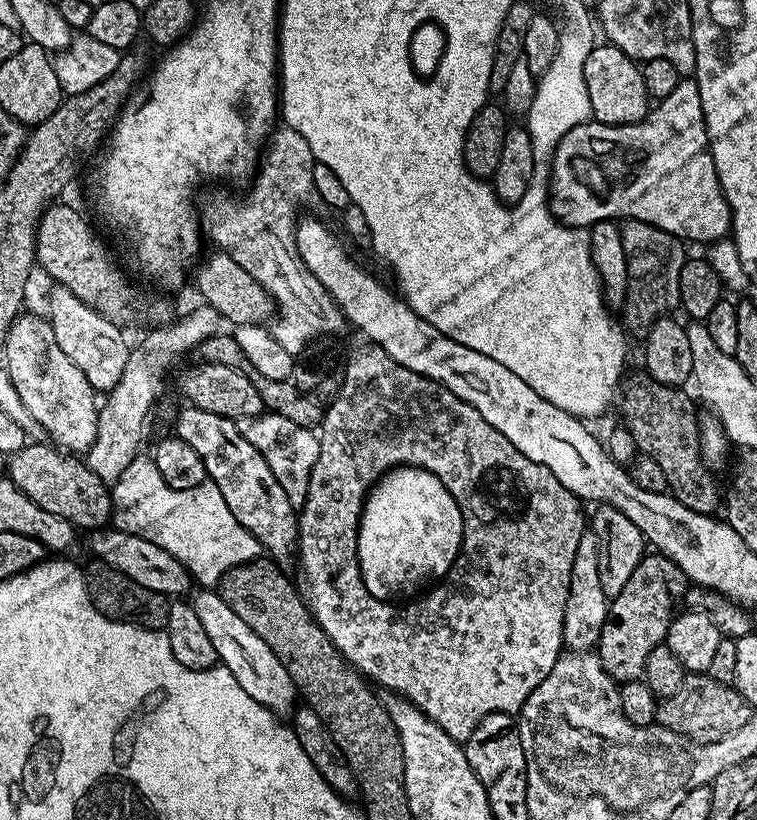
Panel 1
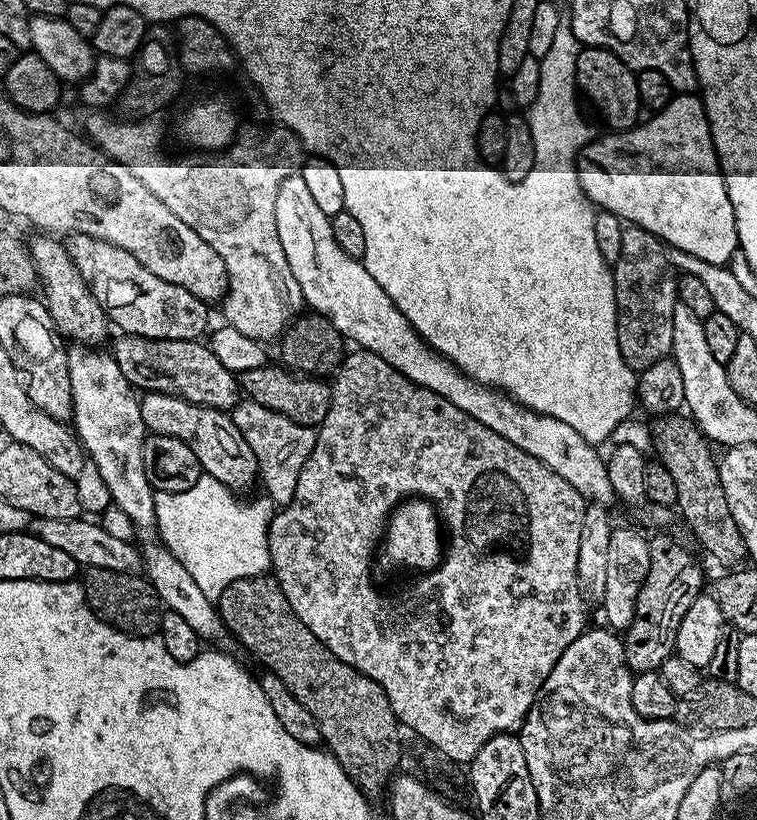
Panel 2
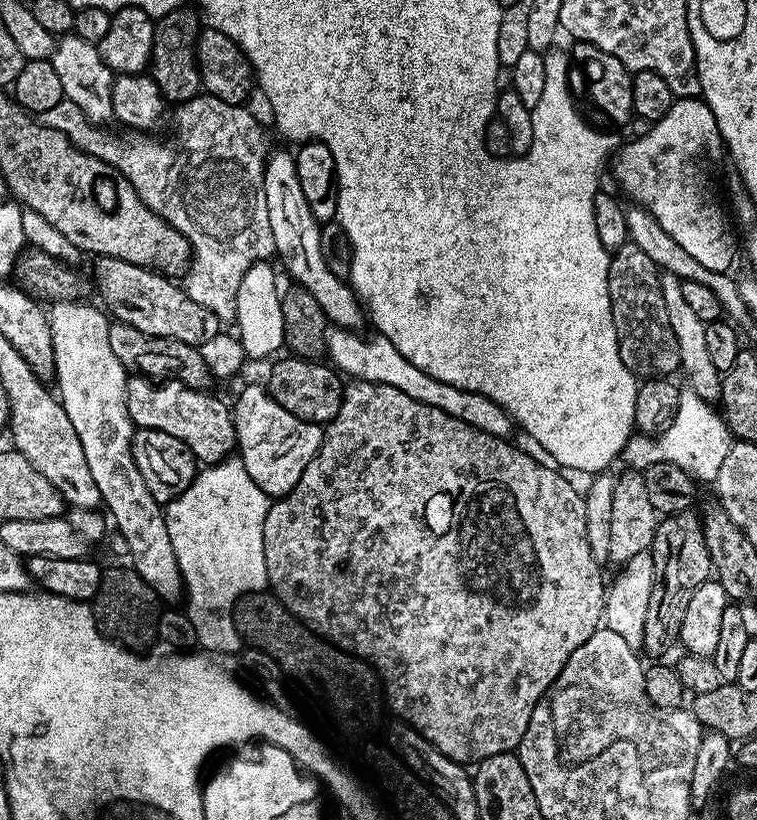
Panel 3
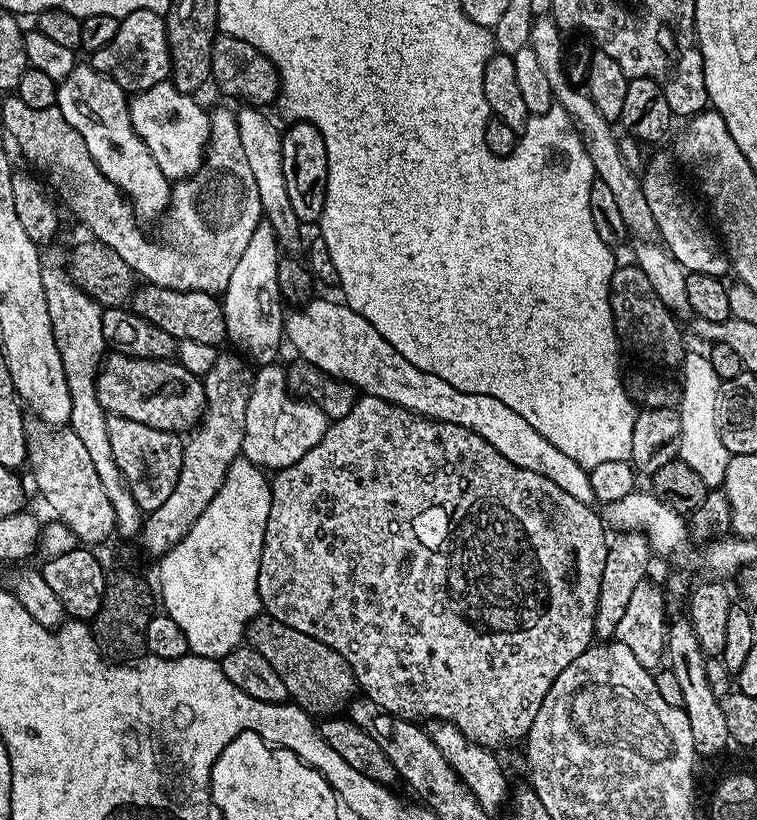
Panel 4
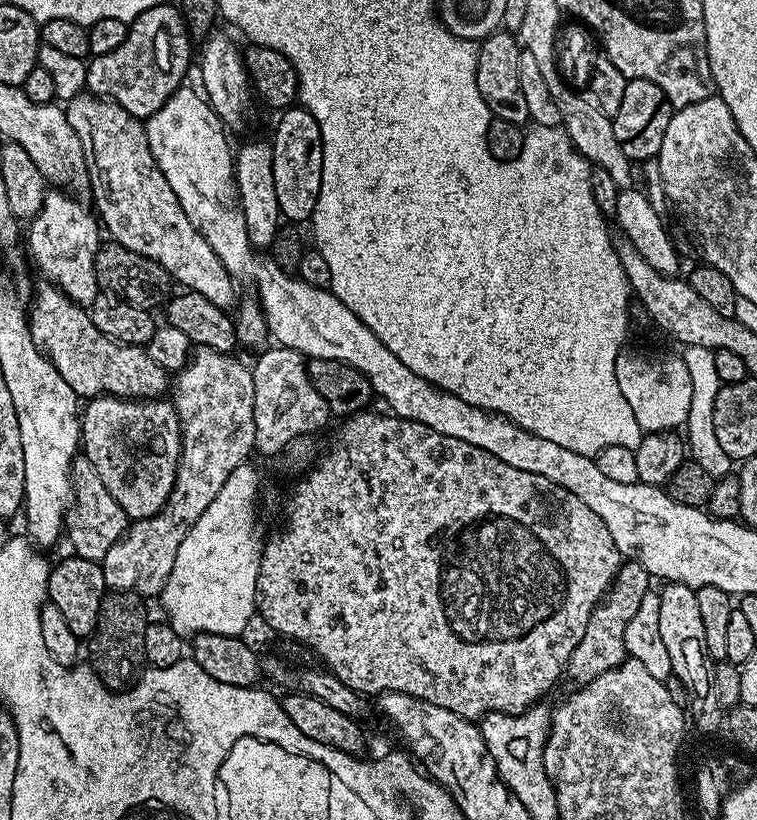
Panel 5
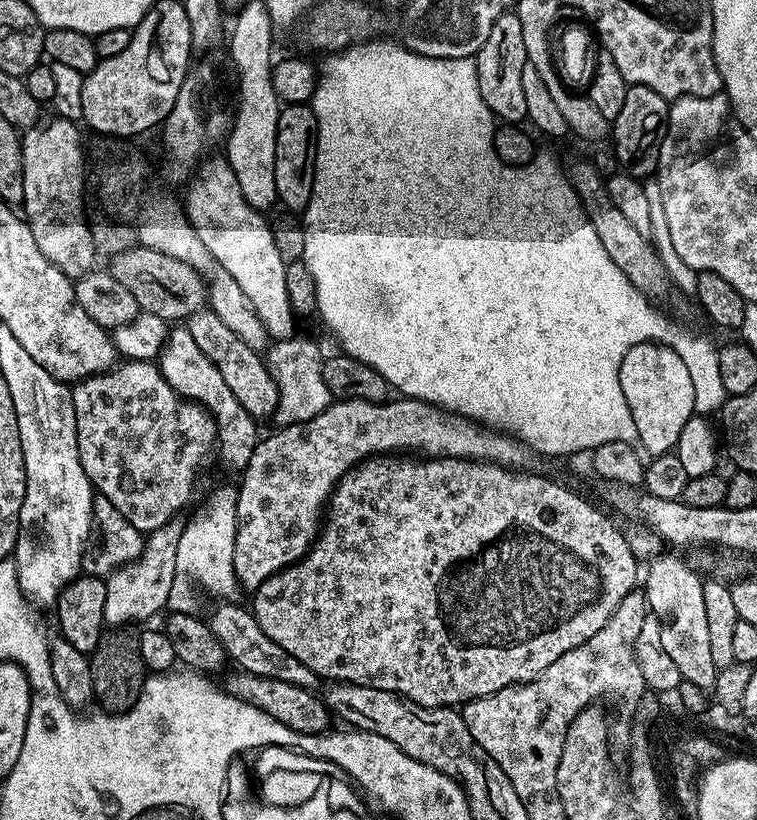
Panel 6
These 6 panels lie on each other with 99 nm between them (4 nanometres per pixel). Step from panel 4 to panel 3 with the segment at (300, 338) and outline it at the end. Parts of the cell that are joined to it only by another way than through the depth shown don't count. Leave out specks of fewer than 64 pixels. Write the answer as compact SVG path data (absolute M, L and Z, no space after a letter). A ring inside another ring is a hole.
M337 326L328 333L327 359L345 377L394 386L394 390L402 390L402 394L410 394L410 398L414 398L418 402L426 402L426 406L438 406L438 410L446 410L446 414L458 418L486 434L511 437L514 421L505 408L498 406L482 394L458 390L458 386L446 386L446 382L438 382L438 378L430 378L430 374L418 370L418 366L414 366L414 362L406 362L406 358L402 358L402 354L398 354L398 350L394 350L394 346L384 336L371 334L372 336L360 337L360 334L359 331Z

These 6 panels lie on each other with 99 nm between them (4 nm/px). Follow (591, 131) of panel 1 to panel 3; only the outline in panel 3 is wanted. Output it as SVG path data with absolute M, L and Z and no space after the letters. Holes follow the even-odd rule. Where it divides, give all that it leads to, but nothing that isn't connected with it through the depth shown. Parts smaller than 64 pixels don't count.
M676 98L664 117L649 128L652 128L649 132L644 132L637 140L630 141L617 154L616 161L612 164L612 172L616 175L621 190L632 199L633 205L654 214L658 226L662 226L662 230L666 230L666 234L670 234L670 238L674 238L674 242L678 242L678 246L682 246L682 250L690 254L690 258L702 262L706 270L728 272L736 260L738 236L736 240L731 226L728 225L728 216L716 197L716 188L712 185L712 163L725 151L718 122L714 122L714 110L710 110L703 98Z

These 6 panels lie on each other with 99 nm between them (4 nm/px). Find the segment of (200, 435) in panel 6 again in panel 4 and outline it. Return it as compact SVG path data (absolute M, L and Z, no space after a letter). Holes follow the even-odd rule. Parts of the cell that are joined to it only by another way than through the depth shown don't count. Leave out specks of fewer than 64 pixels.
M113 415L108 418L108 433L114 462L118 462L118 470L130 494L134 494L134 502L138 502L141 513L158 510L158 506L170 498L170 490L174 490L178 482L178 470L182 470L184 446L181 437L174 432L154 430L154 426L142 426L142 422L130 422L130 418Z

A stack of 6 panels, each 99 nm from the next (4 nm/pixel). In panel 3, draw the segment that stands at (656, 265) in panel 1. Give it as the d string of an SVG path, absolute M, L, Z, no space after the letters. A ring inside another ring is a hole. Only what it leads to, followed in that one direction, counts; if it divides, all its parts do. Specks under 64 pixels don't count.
M631 242L611 253L611 257L608 289L614 330L618 334L618 350L622 362L626 362L626 370L630 370L637 378L668 378L676 374L672 372L679 373L678 338L674 338L670 317L666 314L666 298L662 298L661 269Z

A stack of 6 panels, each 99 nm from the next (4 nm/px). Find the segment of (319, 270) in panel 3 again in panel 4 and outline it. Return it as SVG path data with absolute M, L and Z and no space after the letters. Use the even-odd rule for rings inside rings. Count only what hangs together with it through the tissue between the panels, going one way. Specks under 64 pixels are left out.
M251 106L241 107L236 112L238 134L242 134L242 150L246 150L246 158L250 161L250 170L254 173L254 182L258 182L258 194L264 207L267 223L276 231L276 238L285 249L292 250L300 240L302 225L290 206L290 194L286 190L286 182L282 174L282 132L275 128L264 117L265 113Z

